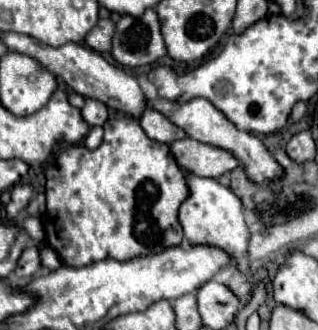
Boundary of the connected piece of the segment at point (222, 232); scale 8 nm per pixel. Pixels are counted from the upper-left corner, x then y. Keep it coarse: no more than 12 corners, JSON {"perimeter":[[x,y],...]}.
{"perimeter":[[183,172],[179,224],[191,244],[237,262],[251,238],[241,200],[213,178]]}

